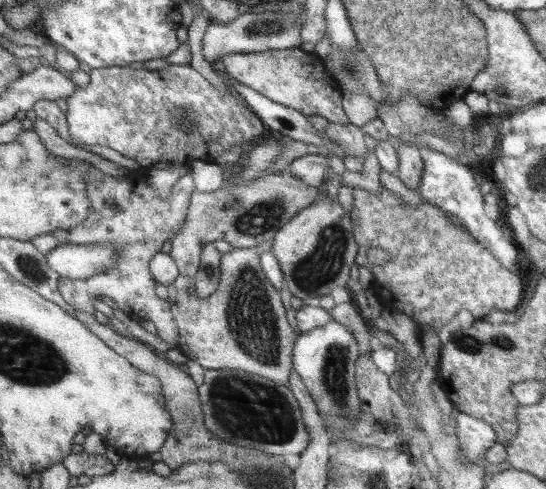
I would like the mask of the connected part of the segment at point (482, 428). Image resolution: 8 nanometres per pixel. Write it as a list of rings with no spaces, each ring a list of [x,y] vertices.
[[[462,412],[457,413],[455,421],[459,446],[468,461],[484,458],[485,453],[497,443],[496,431],[490,424]]]

